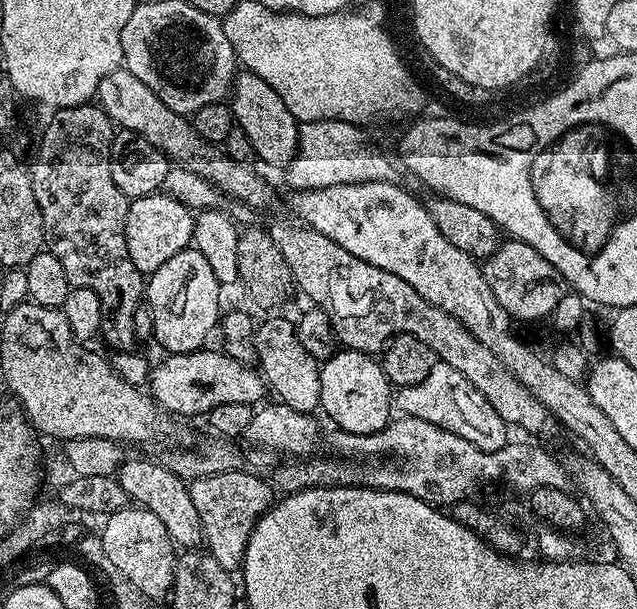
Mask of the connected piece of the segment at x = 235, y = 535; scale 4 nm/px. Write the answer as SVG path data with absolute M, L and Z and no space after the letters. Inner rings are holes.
M245 471L201 476L189 484L191 502L195 504L195 511L199 514L204 547L209 555L215 558L215 562L223 566L223 570L232 573L236 573L241 563L245 561L245 551L247 542L251 538L251 530L275 500L274 489L268 479L260 480L255 473Z

